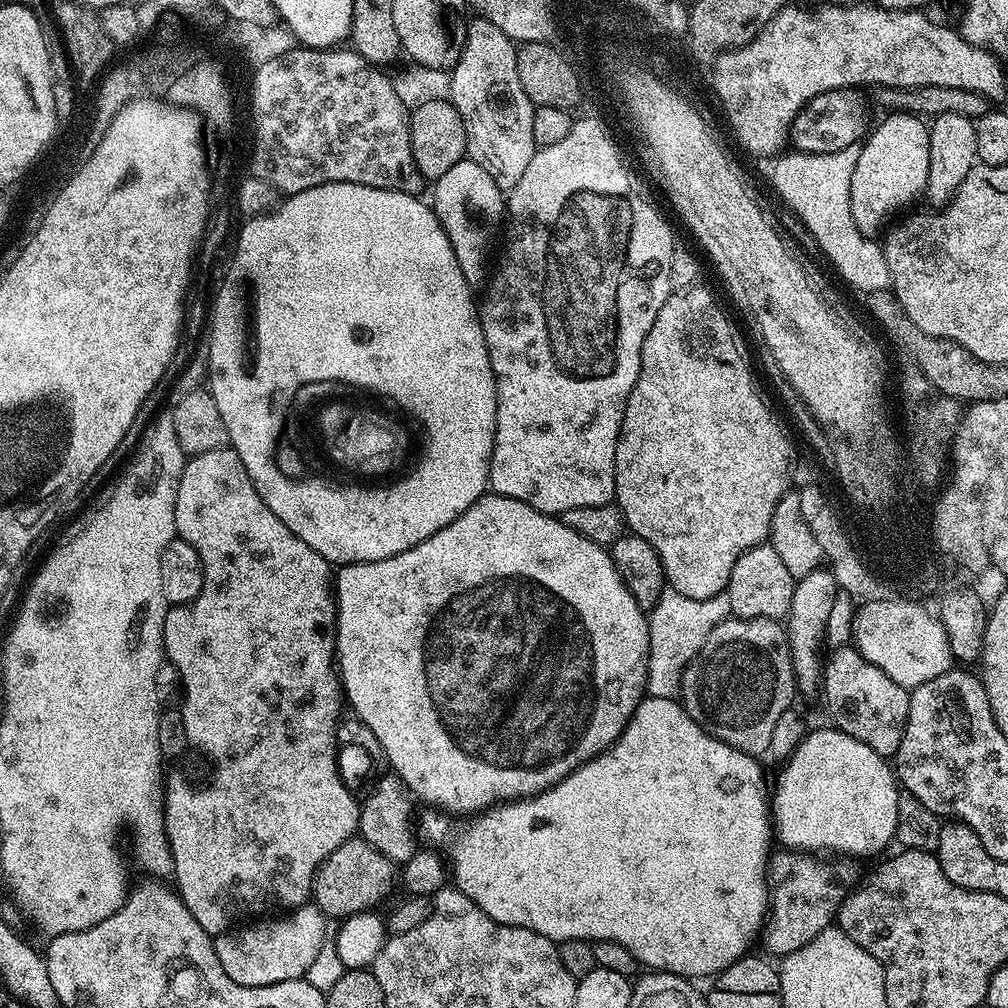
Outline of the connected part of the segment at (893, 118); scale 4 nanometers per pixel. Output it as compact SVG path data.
M894 112L883 118L885 120L873 132L871 129L860 144L858 166L854 166L854 178L850 178L850 208L854 222L863 236L873 238L885 231L887 220L899 208L906 207L916 195L919 197L923 193L926 174L930 174L929 125L908 112Z

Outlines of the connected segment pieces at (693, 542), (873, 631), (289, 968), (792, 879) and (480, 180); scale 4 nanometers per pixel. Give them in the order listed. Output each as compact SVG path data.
M697 286L685 292L673 292L668 301L658 310L658 318L654 318L654 326L650 326L650 334L646 334L646 342L642 342L642 358L638 370L638 382L634 382L634 390L628 399L628 405L622 418L622 426L618 434L618 446L614 454L614 486L616 494L614 503L624 515L624 523L631 535L646 538L650 546L658 554L662 564L667 587L678 594L686 594L686 598L705 600L714 594L725 591L732 573L734 562L746 554L754 546L768 540L770 522L774 518L774 506L789 491L790 477L793 475L792 444L788 441L789 433L778 423L770 419L770 407L764 404L762 397L756 393L756 384L752 381L749 361L744 361L740 348L736 345L736 336L732 333L732 321L727 311L721 307L719 299L713 297Z
M865 600L855 609L852 618L851 643L862 658L878 666L886 678L894 678L898 686L909 690L954 668L950 642L943 624L923 606L916 600Z
M309 902L275 918L260 918L233 927L215 937L218 962L222 962L222 970L226 970L226 974L242 986L261 988L287 980L299 980L307 977L310 966L314 966L314 958L318 958L322 950L322 942L330 935L327 923L329 921L324 913L315 903Z
M791 850L773 851L768 858L768 914L762 929L762 944L769 957L783 958L802 950L806 942L818 938L837 919L840 904L844 901L846 888L840 885L840 876L832 864L819 864L819 859L808 854L799 854Z
M467 158L450 166L431 188L430 207L440 220L442 230L446 230L446 238L450 238L454 258L458 258L458 266L462 266L462 278L466 278L473 290L479 289L479 284L483 285L489 279L488 259L492 256L492 243L500 232L500 223L506 220L505 193L482 166Z

